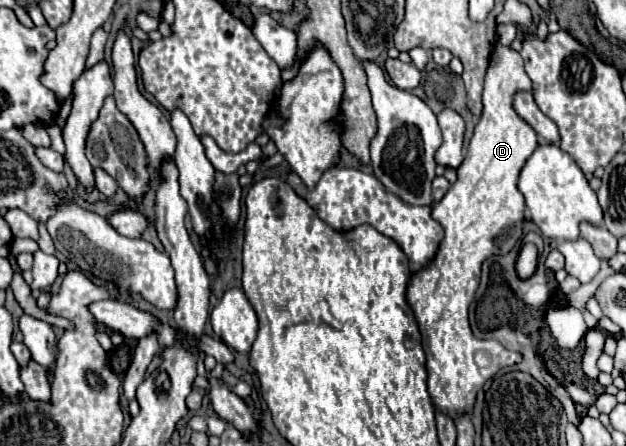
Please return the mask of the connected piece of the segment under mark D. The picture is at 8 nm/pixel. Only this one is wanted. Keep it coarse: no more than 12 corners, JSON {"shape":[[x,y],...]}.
{"shape":[[497,44],[445,236],[407,286],[435,410],[457,420],[521,354],[479,340],[481,264],[523,236],[517,176],[537,148],[531,88]]}

